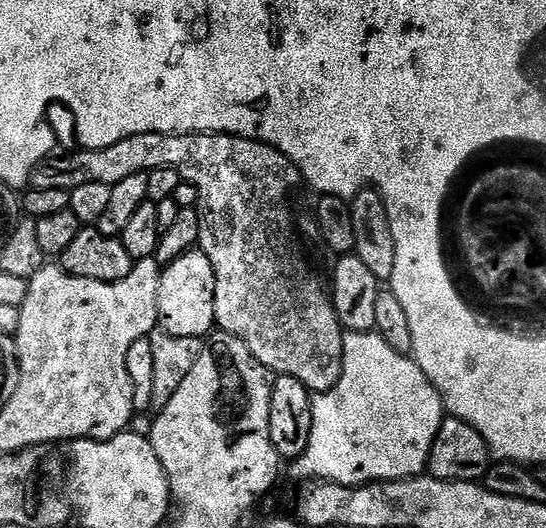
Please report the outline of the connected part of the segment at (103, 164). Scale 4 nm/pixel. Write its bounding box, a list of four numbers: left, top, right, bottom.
[30,133,345,395]

